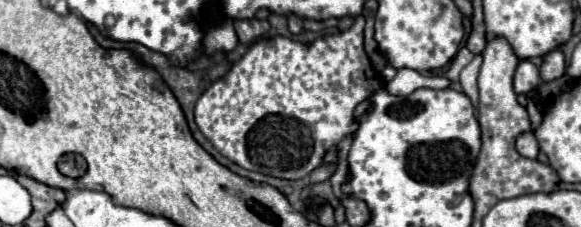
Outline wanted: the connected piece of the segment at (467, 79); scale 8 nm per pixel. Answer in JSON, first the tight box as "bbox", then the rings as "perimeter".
{"bbox":[460,55,482,107],"perimeter":[[[476,55],[472,59],[470,65],[466,65],[460,73],[460,85],[464,89],[464,93],[470,97],[472,105],[478,107],[478,85],[476,85],[476,77],[478,77],[478,71],[480,71],[480,63],[482,63],[482,55]]]}

